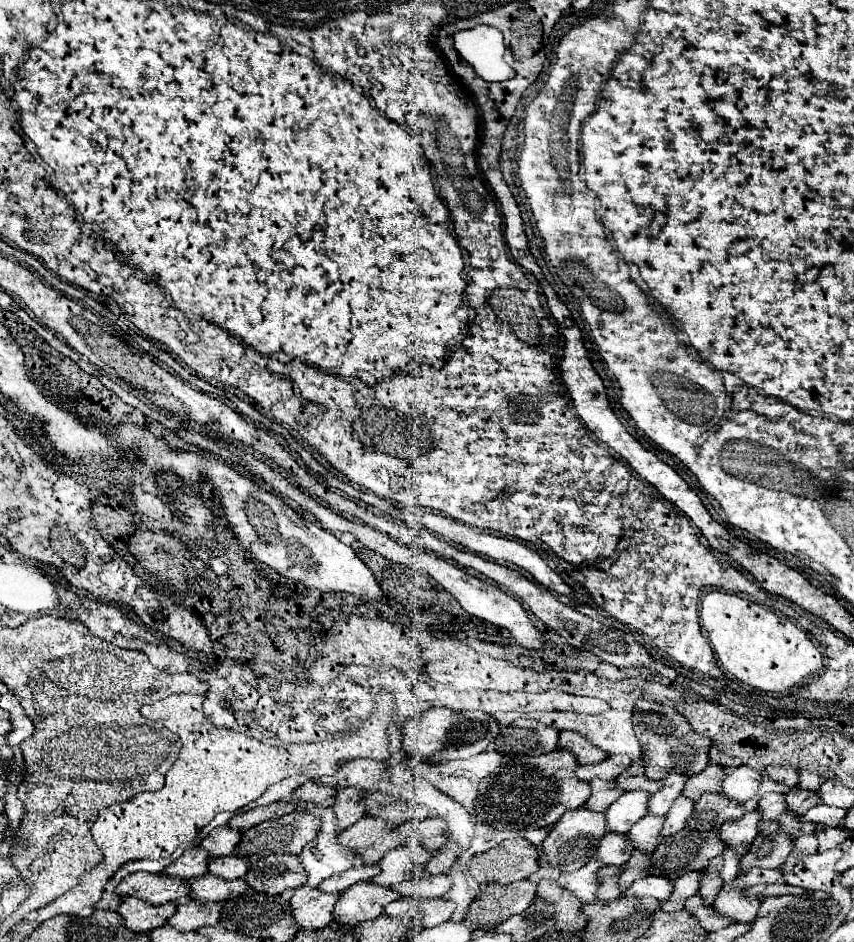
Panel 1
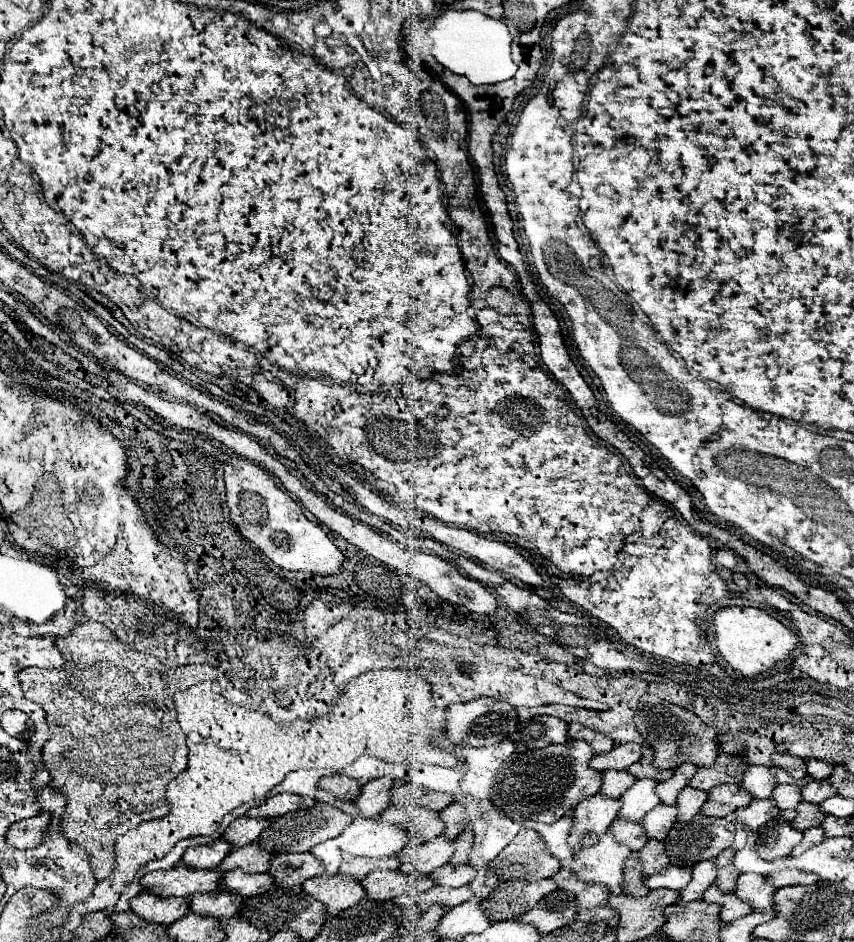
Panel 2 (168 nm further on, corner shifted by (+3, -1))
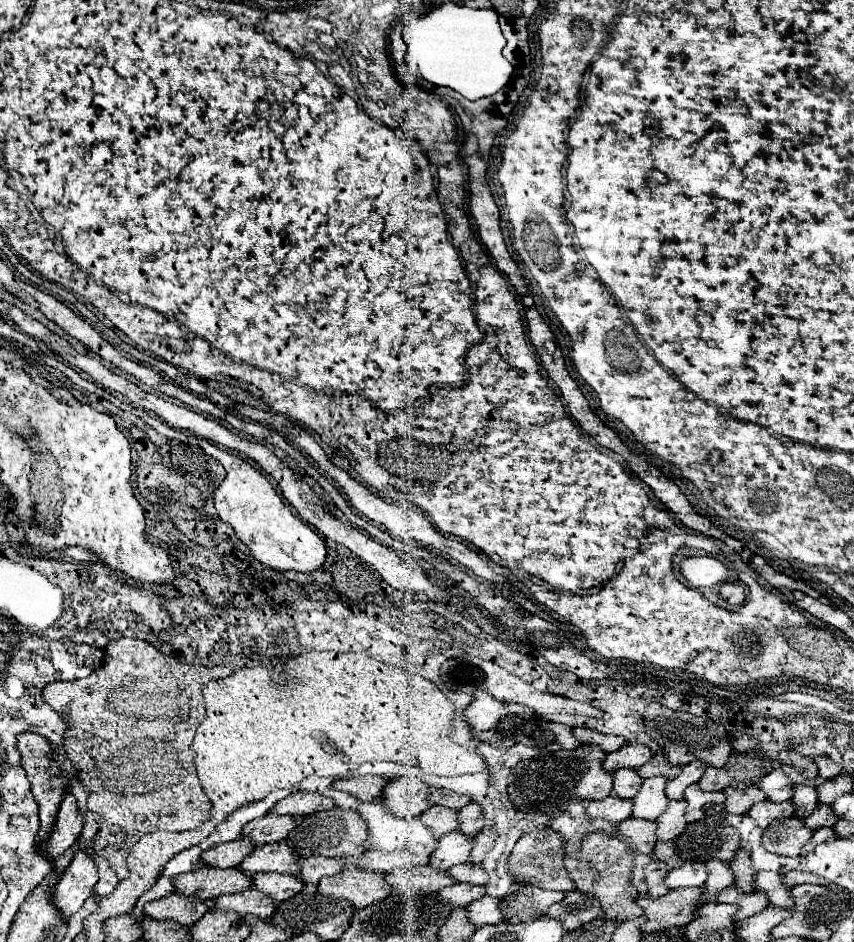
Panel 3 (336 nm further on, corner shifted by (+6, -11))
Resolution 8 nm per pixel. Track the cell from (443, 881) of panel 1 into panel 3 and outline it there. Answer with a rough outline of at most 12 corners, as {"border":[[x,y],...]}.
{"border":[[473,863],[447,871],[457,883],[487,885],[487,873]]}

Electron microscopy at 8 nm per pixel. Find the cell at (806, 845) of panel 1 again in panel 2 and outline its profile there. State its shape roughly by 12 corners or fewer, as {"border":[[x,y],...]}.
{"border":[[812,827],[804,831],[806,845],[824,841],[824,829]]}

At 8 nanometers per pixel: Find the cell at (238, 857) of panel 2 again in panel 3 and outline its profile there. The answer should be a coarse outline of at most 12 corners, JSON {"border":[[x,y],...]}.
{"border":[[285,841],[255,847],[243,873],[297,875],[299,865]]}

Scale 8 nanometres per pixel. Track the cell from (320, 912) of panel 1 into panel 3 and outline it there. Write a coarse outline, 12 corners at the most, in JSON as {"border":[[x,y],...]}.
{"border":[[345,869],[317,891],[365,909],[389,895],[383,873]]}

